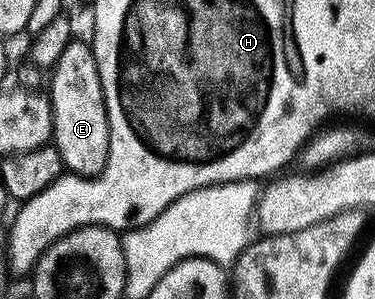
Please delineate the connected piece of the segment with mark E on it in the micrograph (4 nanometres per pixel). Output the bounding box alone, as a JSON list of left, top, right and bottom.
[47,41,109,177]

